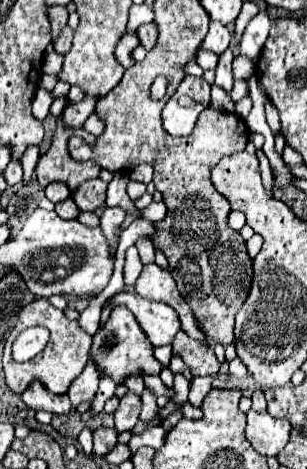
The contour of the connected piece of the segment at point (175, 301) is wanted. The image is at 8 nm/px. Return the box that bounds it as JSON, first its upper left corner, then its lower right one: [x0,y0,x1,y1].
[134,262,206,342]

